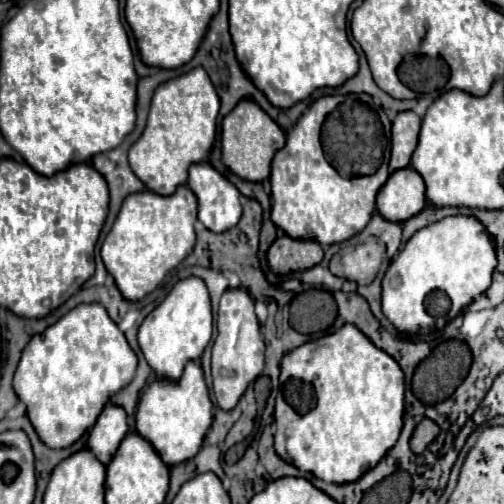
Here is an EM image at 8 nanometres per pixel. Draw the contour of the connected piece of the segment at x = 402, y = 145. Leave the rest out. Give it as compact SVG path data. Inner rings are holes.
M412 110L398 112L398 116L394 118L394 122L392 122L392 156L390 156L392 172L410 166L410 158L418 144L420 122L422 122L422 118Z

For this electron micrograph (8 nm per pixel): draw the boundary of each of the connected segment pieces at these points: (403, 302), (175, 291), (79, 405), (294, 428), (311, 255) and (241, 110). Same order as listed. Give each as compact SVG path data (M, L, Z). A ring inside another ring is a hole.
M448 216L424 226L406 242L404 250L392 260L384 274L382 312L398 332L426 334L442 328L448 318L458 316L462 308L490 286L496 262L490 234L474 216ZM432 316L434 322L430 328Z
M188 276L184 280L178 280L168 296L162 300L160 306L150 312L140 330L138 330L138 342L140 348L152 366L154 374L160 378L178 380L182 376L182 370L188 360L198 360L204 348L208 346L212 338L212 306L210 306L210 294L202 278Z
M98 302L78 304L42 334L32 336L18 364L14 390L26 404L40 440L50 448L66 448L94 426L110 396L132 380L136 366L134 350L106 308Z
M344 324L334 334L290 350L282 358L280 384L284 402L278 402L278 410L274 412L274 448L286 462L324 482L354 482L374 468L400 436L404 416L404 372L392 356L376 348L372 340L352 324Z
M282 234L268 250L268 264L276 274L290 274L316 266L322 256L322 246L316 240L296 240Z
M240 100L236 108L222 120L222 162L244 180L266 180L270 176L272 156L284 146L284 142L286 136L282 128L254 100Z

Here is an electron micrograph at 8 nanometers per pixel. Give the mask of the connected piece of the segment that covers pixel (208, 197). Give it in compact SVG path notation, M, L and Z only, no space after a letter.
M208 162L192 164L188 186L198 198L198 220L212 232L224 232L242 216L240 192Z

